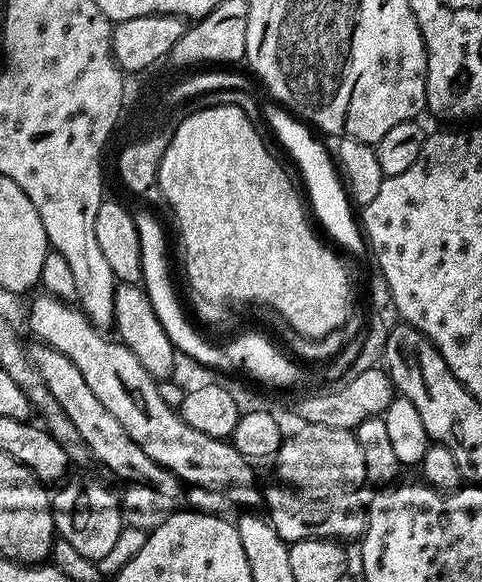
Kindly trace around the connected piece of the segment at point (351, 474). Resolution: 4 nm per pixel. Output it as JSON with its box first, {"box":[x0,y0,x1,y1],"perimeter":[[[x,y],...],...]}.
{"box":[274,424,368,500],"perimeter":[[[304,424],[301,432],[289,435],[277,450],[274,463],[276,472],[287,487],[309,500],[328,500],[347,492],[363,489],[368,475],[362,446],[358,446],[355,431],[334,426]]]}

